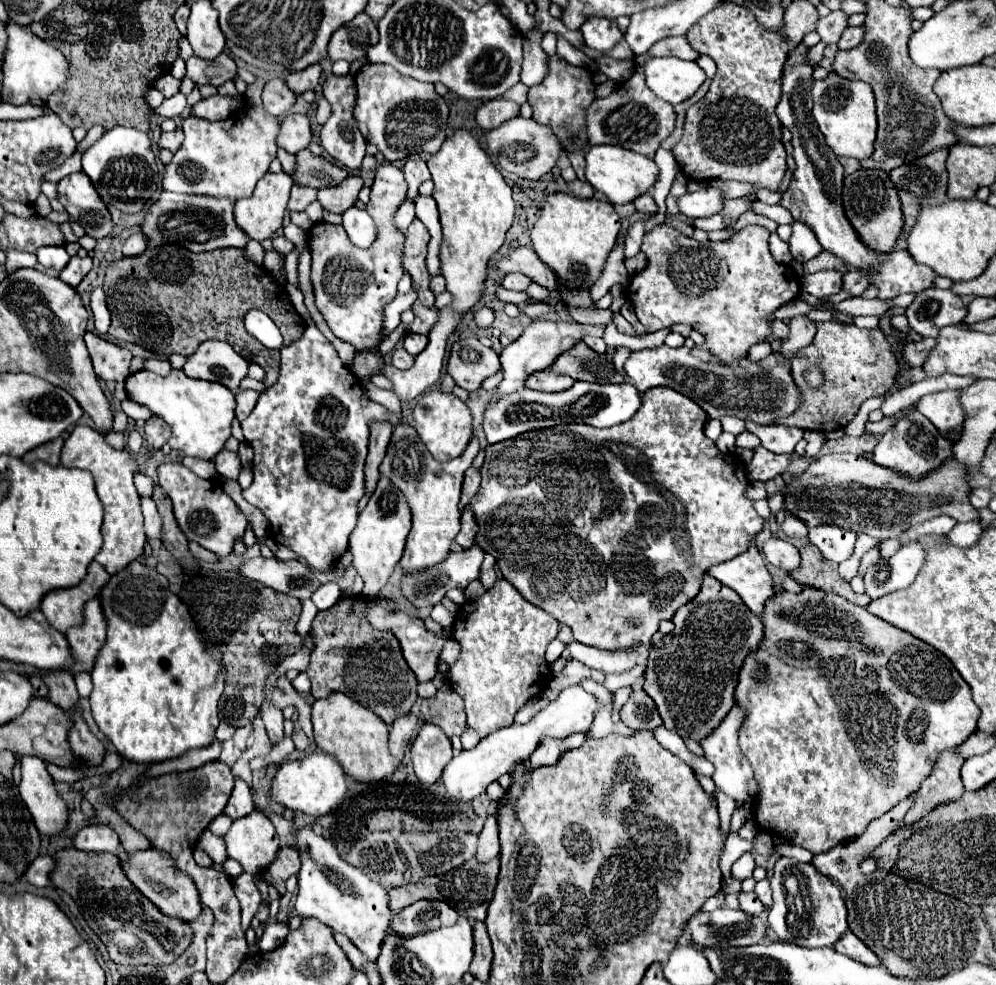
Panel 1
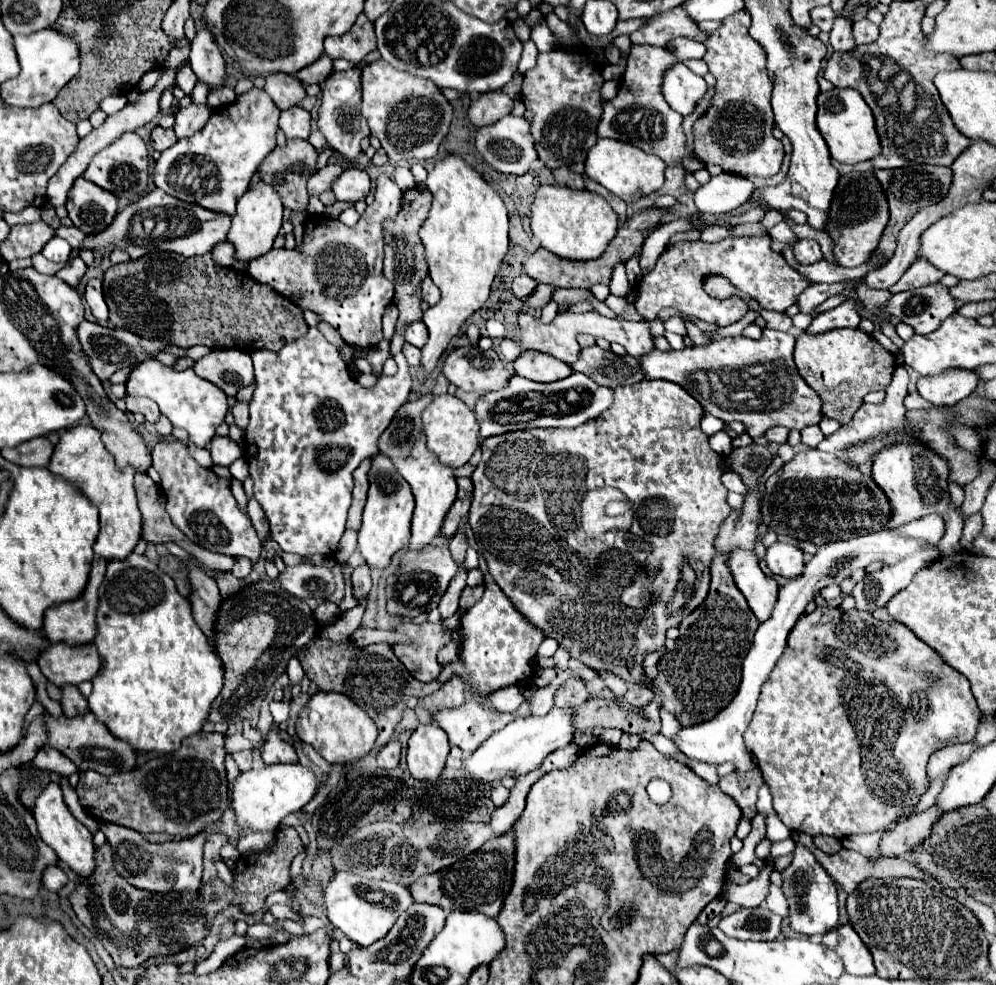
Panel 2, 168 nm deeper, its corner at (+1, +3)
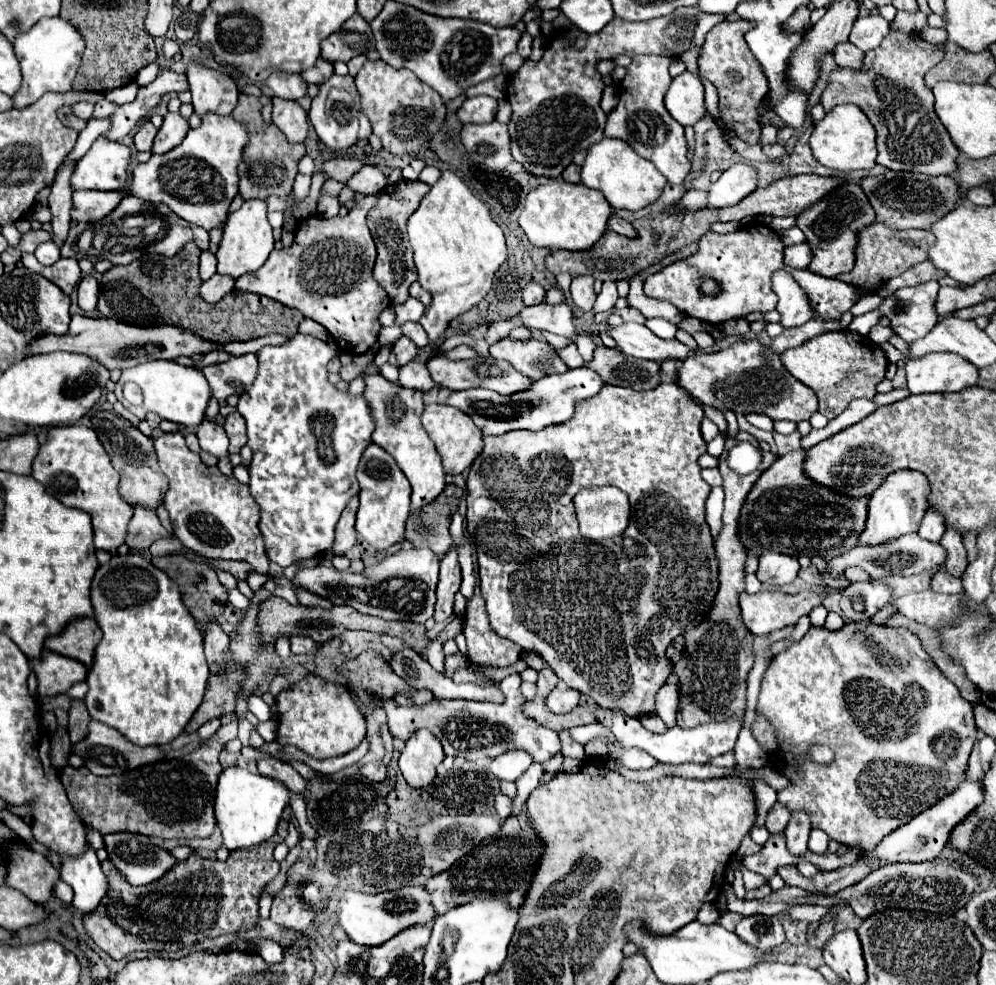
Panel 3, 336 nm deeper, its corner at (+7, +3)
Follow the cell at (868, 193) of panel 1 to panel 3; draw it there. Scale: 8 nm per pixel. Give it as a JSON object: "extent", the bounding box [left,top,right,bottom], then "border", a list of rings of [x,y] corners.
{"extent":[797,184,875,278],"border":[[[843,184],[837,190],[833,190],[827,198],[823,198],[813,208],[805,210],[797,218],[797,226],[805,232],[807,244],[811,246],[813,260],[809,264],[809,270],[825,276],[825,278],[837,278],[843,272],[851,272],[855,264],[855,246],[857,246],[857,232],[871,224],[875,220],[875,212],[863,194],[861,186],[857,184]]]}

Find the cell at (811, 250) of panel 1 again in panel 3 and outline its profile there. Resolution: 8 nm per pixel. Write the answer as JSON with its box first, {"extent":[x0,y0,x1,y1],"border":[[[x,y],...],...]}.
{"extent":[785,242,811,268],"border":[[[807,242],[785,248],[785,264],[791,268],[807,268],[811,262],[811,248]]]}

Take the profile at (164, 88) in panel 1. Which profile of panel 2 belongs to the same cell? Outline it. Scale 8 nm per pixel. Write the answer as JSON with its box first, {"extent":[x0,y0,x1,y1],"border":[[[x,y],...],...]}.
{"extent":[139,70,165,92],"border":[[[151,70],[151,72],[147,72],[143,78],[141,78],[141,82],[139,82],[139,90],[143,90],[143,92],[147,92],[147,90],[151,90],[151,88],[155,88],[155,84],[157,84],[157,80],[161,78],[165,74],[165,70]]]}

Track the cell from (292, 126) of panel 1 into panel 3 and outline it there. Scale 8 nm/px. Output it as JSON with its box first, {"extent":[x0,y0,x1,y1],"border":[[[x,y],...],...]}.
{"extent":[273,98,307,142],"border":[[[273,98],[273,124],[289,142],[303,142],[307,138],[307,112],[297,102]]]}

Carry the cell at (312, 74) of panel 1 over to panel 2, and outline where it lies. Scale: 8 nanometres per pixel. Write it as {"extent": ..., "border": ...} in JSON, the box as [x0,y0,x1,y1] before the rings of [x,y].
{"extent":[295,54,333,86],"border":[[[323,54],[317,62],[309,64],[309,66],[303,68],[303,70],[299,70],[295,76],[301,80],[303,86],[309,86],[309,84],[323,84],[325,78],[331,74],[331,70],[333,70],[333,62],[331,62],[329,56]]]}

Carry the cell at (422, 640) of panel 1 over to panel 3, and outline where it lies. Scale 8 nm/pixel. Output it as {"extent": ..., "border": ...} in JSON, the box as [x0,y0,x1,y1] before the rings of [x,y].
{"extent":[391,648,505,704],"border":[[[403,648],[391,658],[391,668],[415,690],[429,690],[435,698],[467,698],[467,700],[485,700],[501,704],[505,700],[499,688],[475,686],[475,684],[455,684],[451,678],[437,674],[427,660],[415,656],[411,648]]]}

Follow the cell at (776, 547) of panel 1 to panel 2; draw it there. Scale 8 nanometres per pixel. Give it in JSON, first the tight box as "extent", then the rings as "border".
{"extent":[765,542,805,580],"border":[[[775,542],[773,546],[769,546],[765,562],[775,576],[781,576],[787,580],[801,576],[805,566],[803,552],[797,546],[787,542]]]}

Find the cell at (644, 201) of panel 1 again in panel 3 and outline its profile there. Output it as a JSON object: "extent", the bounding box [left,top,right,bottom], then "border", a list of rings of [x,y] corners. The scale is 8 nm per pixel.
{"extent":[677,190,707,210],"border":[[[689,190],[683,194],[683,198],[677,204],[683,208],[689,208],[689,210],[699,210],[699,208],[707,206],[705,200],[707,200],[707,190]]]}

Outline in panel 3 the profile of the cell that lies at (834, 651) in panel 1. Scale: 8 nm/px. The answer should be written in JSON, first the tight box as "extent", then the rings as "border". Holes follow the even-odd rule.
{"extent":[757,620,977,852],"border":[[[869,620],[849,622],[839,632],[829,632],[825,628],[809,628],[809,632],[803,636],[801,642],[793,644],[789,650],[781,652],[779,656],[775,656],[771,660],[767,672],[763,674],[757,710],[775,726],[777,738],[779,738],[779,750],[783,754],[789,754],[789,758],[791,758],[791,760],[773,760],[771,758],[771,764],[791,780],[791,786],[779,792],[779,802],[785,808],[789,808],[791,812],[805,810],[811,816],[813,828],[819,828],[819,830],[827,832],[831,840],[837,840],[839,844],[845,844],[845,846],[855,846],[861,852],[867,852],[877,842],[881,842],[883,836],[887,836],[889,832],[893,832],[895,828],[909,822],[913,816],[931,808],[933,804],[937,804],[937,800],[941,800],[949,792],[953,792],[953,788],[957,788],[957,784],[961,784],[961,780],[965,778],[967,760],[969,760],[969,754],[977,740],[977,726],[975,726],[971,704],[967,700],[963,700],[957,686],[939,672],[939,668],[933,664],[931,656],[923,650],[919,638],[913,632],[909,632],[907,628],[875,626],[875,624],[869,624]],[[815,744],[829,746],[835,752],[835,760],[829,766],[819,766],[819,764],[813,764],[807,760],[805,754]]]}

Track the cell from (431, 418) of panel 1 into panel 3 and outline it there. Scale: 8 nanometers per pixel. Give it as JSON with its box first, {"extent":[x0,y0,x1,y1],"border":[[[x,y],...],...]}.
{"extent":[421,404,483,474],"border":[[[429,404],[429,406],[425,406],[421,422],[423,422],[423,428],[429,434],[429,438],[435,442],[437,452],[443,458],[445,474],[461,474],[481,454],[483,434],[481,434],[479,428],[475,428],[473,420],[465,412],[451,408],[447,404]]]}

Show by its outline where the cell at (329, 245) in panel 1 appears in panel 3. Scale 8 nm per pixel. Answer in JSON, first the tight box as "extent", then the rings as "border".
{"extent":[235,194,389,356],"border":[[[375,194],[361,196],[361,198],[357,198],[357,204],[349,210],[349,214],[343,218],[335,216],[335,218],[305,218],[305,220],[301,220],[295,230],[293,244],[289,248],[273,250],[271,256],[267,258],[267,262],[257,272],[241,276],[235,282],[235,288],[277,300],[289,308],[299,310],[305,318],[319,322],[321,326],[327,328],[327,332],[331,334],[331,338],[335,340],[335,344],[339,346],[341,352],[357,356],[357,354],[371,350],[373,344],[377,342],[377,334],[381,328],[379,314],[389,306],[387,292],[371,276],[371,270],[375,264],[375,242],[367,228],[365,216],[375,202],[377,202]]]}

